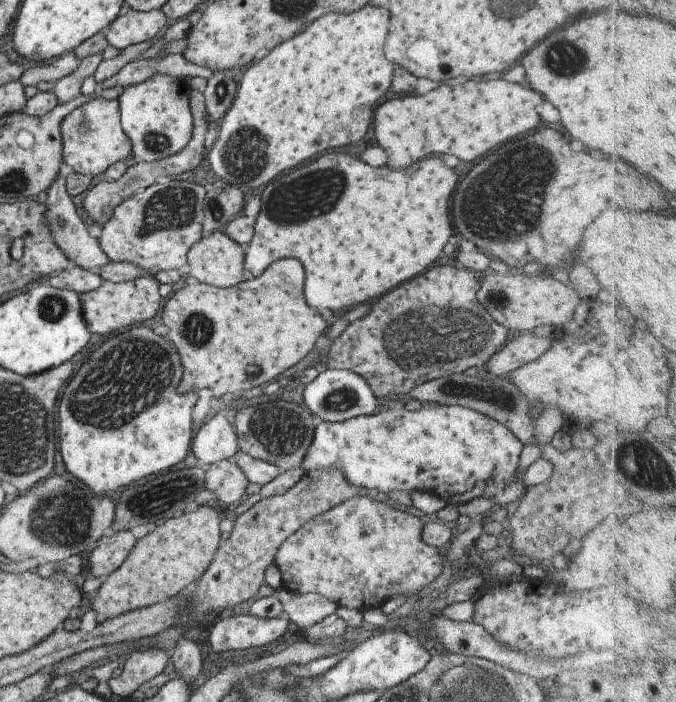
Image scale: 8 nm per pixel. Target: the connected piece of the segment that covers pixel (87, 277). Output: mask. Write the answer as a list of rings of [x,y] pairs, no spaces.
[[[74,267],[70,270],[66,268],[55,272],[49,278],[48,286],[57,289],[67,289],[76,292],[78,295],[84,292],[92,291],[102,283],[102,278],[97,272],[89,272],[88,270]]]

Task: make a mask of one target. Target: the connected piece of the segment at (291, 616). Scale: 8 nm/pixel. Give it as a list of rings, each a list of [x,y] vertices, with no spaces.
[[[281,586],[275,592],[282,615],[300,628],[308,628],[333,613],[335,604],[317,593],[298,593]]]

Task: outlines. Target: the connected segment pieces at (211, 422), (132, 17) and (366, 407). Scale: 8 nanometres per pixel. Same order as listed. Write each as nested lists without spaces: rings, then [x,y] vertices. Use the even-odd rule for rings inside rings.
[[[213,412],[195,432],[190,447],[201,466],[223,459],[232,460],[238,450],[234,426],[219,412]]]
[[[130,9],[123,16],[119,16],[104,29],[106,41],[117,48],[149,41],[157,36],[165,27],[166,16],[161,9],[150,11],[134,11]]]
[[[326,368],[304,386],[302,401],[318,421],[336,423],[361,415],[372,415],[378,400],[360,376],[349,371]]]

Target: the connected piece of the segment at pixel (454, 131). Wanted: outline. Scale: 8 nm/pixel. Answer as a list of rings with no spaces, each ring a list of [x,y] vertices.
[[[461,80],[461,84],[445,84],[423,96],[413,94],[385,100],[373,111],[373,134],[377,144],[385,150],[387,164],[391,168],[405,168],[427,154],[453,154],[463,162],[471,162],[489,152],[493,146],[533,130],[539,124],[539,116],[535,112],[539,102],[541,96],[537,92],[505,80]]]

